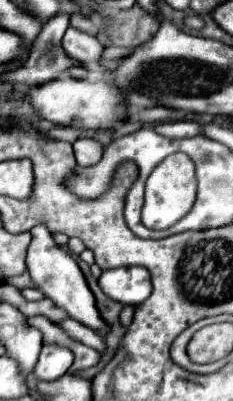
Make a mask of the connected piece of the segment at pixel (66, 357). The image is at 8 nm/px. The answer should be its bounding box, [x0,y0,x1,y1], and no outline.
[34,346,74,382]

